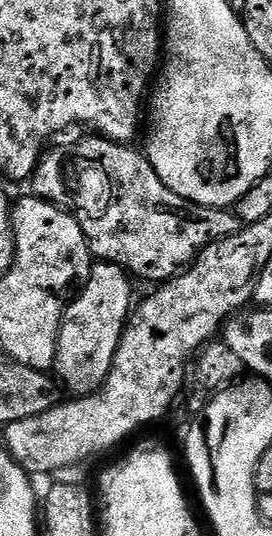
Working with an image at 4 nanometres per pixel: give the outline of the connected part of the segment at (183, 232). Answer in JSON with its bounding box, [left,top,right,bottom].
[31,134,243,282]

